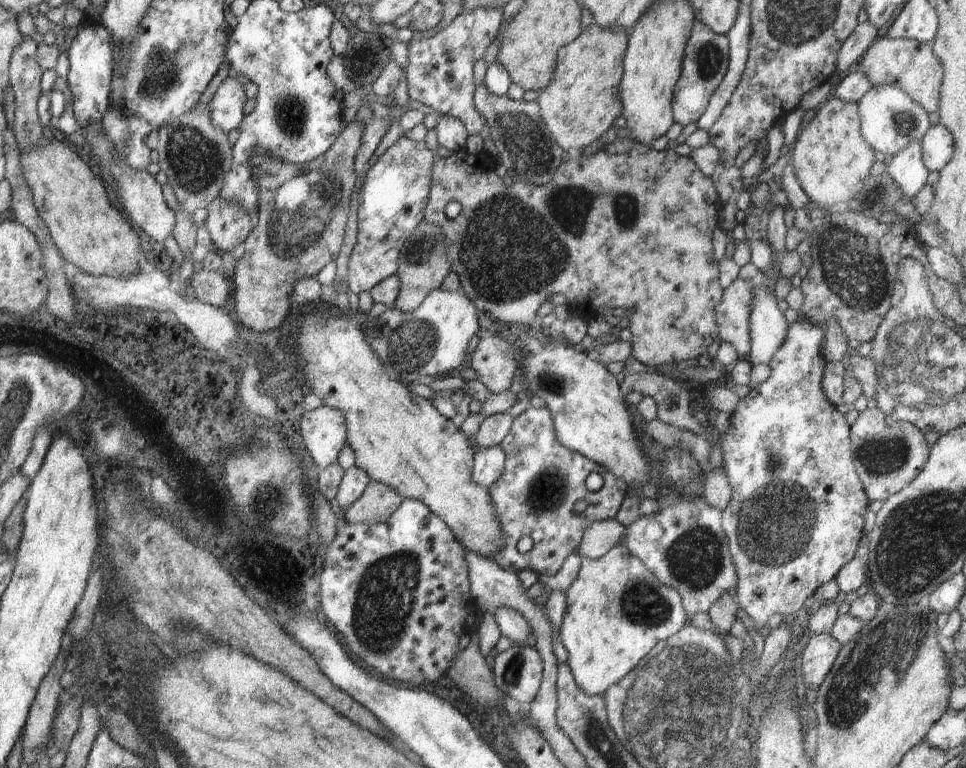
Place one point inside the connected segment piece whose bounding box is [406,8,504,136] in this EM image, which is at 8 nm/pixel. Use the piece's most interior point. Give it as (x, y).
(440, 74)

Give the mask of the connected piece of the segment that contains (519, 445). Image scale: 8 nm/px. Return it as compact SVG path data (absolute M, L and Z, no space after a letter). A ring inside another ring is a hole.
M530 407L514 418L499 446L506 454L505 469L487 489L496 516L500 518L504 548L491 559L508 572L534 570L538 575L554 576L570 554L578 554L583 532L588 526L615 518L626 496L626 482L612 476L604 466L560 444L552 414L546 407ZM592 472L600 474L604 481L596 492L586 488L586 478ZM580 500L585 502L586 509L578 514L574 504ZM522 536L530 536L533 542L532 549L525 554L516 549Z

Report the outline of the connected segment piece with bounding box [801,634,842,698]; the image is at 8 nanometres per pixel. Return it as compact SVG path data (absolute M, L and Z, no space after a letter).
M811 634L811 638L802 652L802 674L808 683L809 697L816 693L830 672L842 645L831 634Z

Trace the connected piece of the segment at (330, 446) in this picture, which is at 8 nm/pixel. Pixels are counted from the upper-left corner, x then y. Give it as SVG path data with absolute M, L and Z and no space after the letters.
M323 404L312 411L305 411L300 420L300 428L302 428L304 448L319 467L330 466L332 462L337 462L340 451L347 444L346 418L340 410Z

